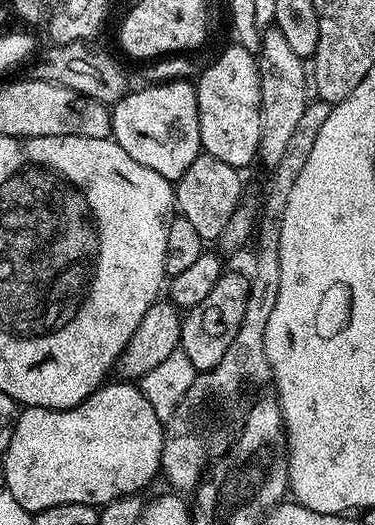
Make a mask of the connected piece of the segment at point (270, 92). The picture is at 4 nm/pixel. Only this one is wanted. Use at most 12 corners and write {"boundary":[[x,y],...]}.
{"boundary":[[270,26],[256,57],[260,163],[277,168],[310,99],[304,59]]}

